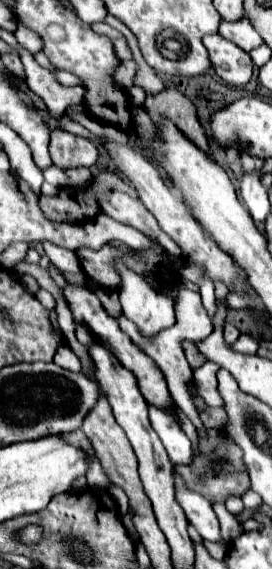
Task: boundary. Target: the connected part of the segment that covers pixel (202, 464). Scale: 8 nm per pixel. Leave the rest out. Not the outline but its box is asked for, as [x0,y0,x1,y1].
[177,408,249,502]

